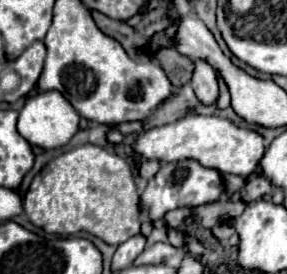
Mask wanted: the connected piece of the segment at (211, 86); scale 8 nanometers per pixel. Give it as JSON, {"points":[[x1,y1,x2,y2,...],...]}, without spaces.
{"points":[[195,60,193,64,195,64,195,70,191,76,191,86,193,86,199,102,203,102,203,104,215,102,219,96,215,70,205,60]]}

